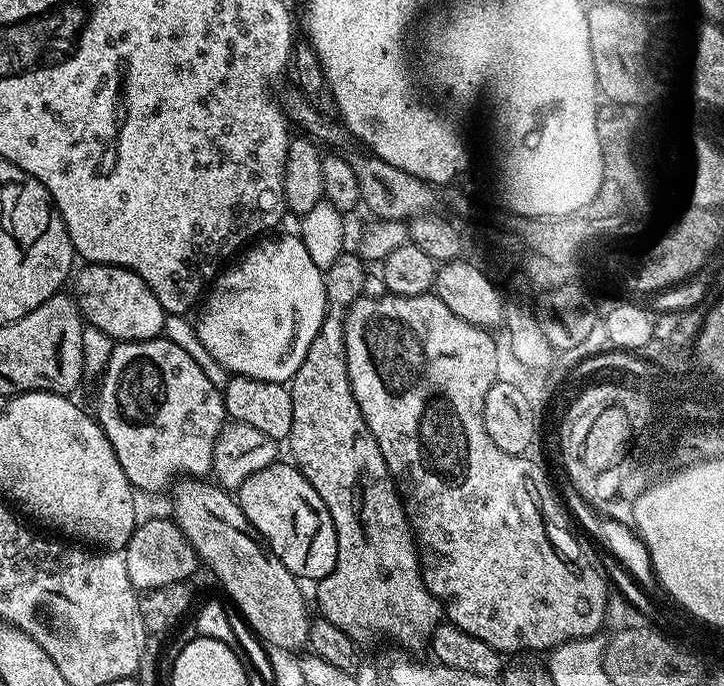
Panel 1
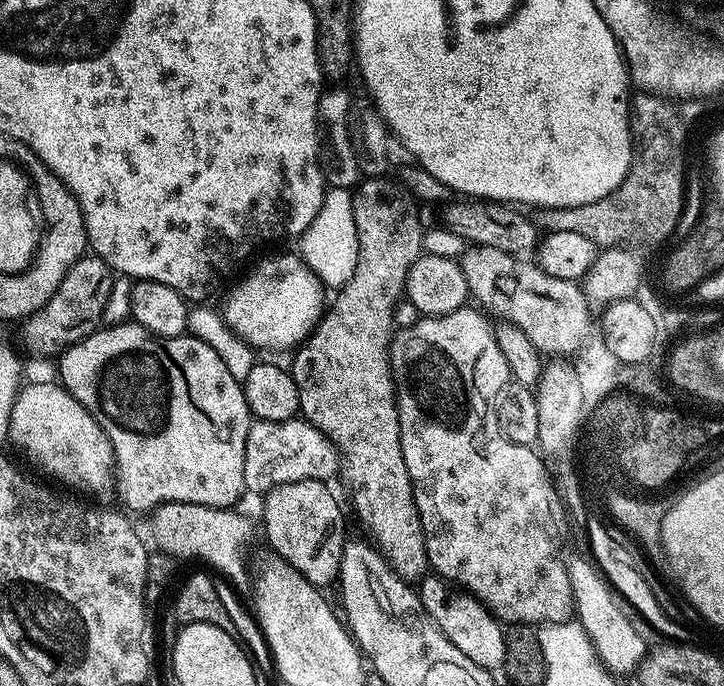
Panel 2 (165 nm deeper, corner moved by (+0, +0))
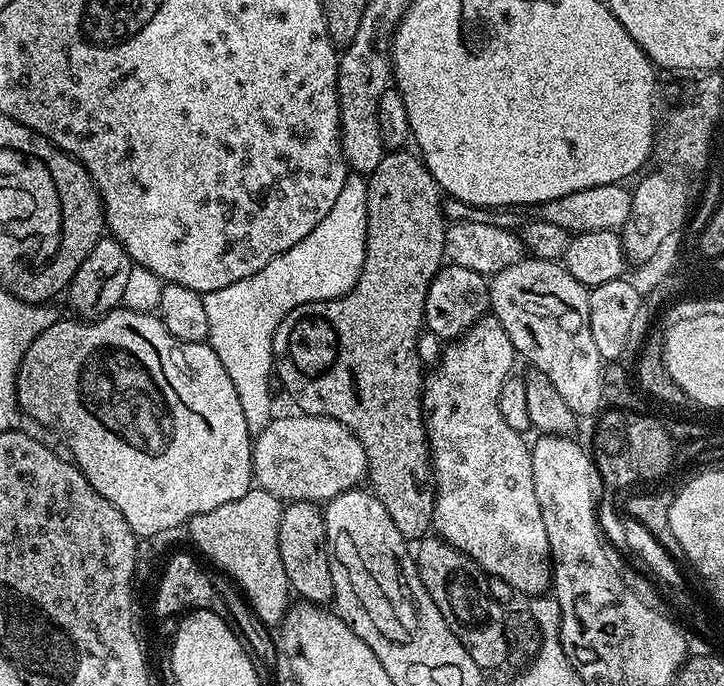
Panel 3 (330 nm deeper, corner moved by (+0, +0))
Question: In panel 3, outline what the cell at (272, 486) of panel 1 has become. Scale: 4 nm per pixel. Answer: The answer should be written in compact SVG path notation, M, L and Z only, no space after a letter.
M293 500L283 505L282 522L278 526L278 550L286 570L289 589L301 601L328 606L334 600L332 562L328 559L328 539L324 513L311 500Z

